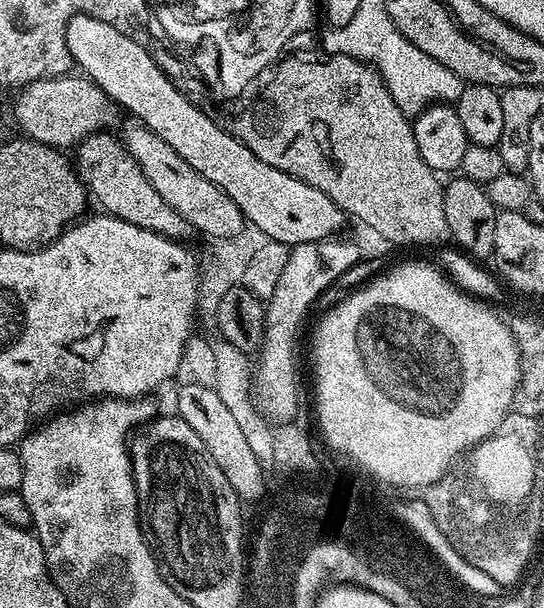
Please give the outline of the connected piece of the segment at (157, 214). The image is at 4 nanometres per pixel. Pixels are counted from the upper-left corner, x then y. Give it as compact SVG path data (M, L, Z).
M112 131L92 132L86 140L76 145L75 171L81 177L88 195L102 204L104 211L111 216L119 217L123 222L131 222L140 228L158 232L171 240L184 241L185 235L191 232L189 224L155 191L155 186L147 182L139 162L125 148L120 139L113 137Z

